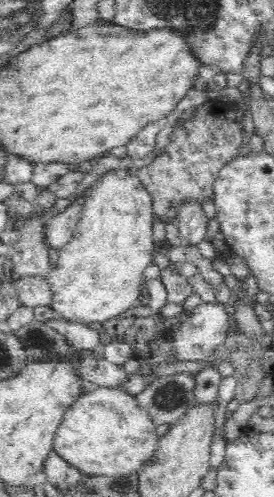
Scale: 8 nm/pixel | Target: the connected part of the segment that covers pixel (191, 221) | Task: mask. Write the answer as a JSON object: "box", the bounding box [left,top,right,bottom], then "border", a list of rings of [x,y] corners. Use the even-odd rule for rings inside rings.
{"box":[175,202,208,248],"border":[[[187,202],[177,212],[175,218],[179,230],[178,245],[183,246],[183,248],[185,246],[198,247],[205,240],[208,219],[201,206]]]}

